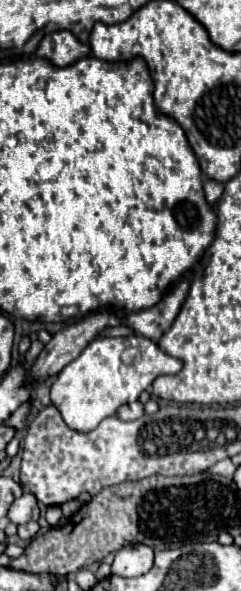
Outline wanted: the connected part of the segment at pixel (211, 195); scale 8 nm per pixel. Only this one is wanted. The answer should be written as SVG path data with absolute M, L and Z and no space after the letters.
M207 178L203 186L205 186L207 202L209 202L211 206L215 206L215 204L217 204L217 200L221 198L221 194L223 194L223 184L221 184L221 182L215 182L215 180L211 180L211 178Z

